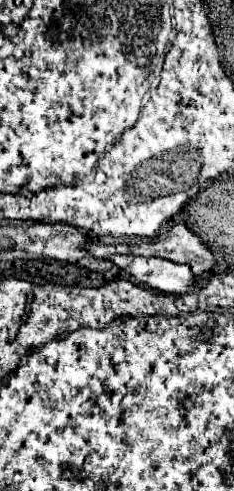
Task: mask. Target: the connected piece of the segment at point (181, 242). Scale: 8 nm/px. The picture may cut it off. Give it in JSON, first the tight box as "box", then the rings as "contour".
{"box":[115,225,215,275],"contour":[[[175,225],[167,235],[155,241],[123,243],[115,245],[115,253],[143,255],[143,257],[163,257],[175,263],[187,263],[195,275],[207,275],[215,265],[213,251],[191,231],[187,225]]]}

